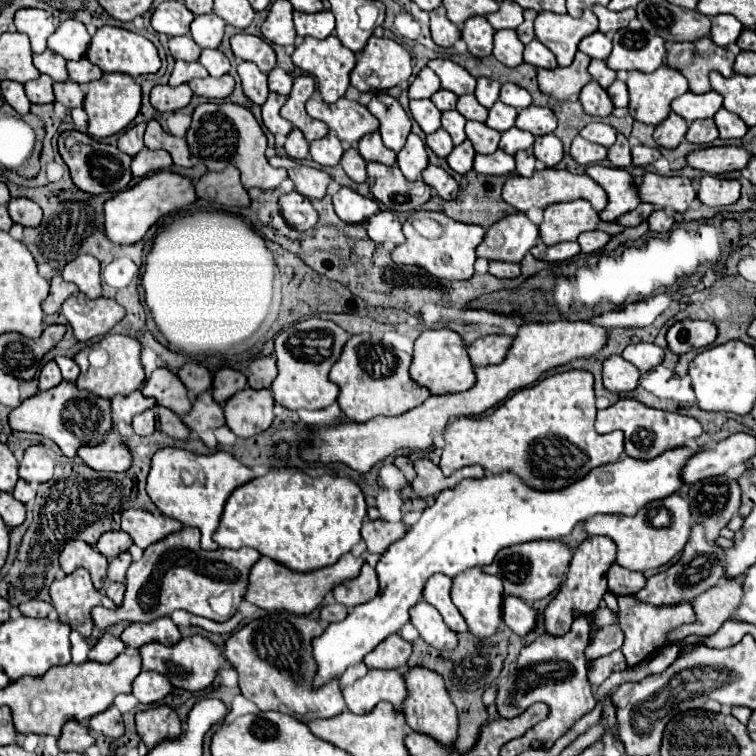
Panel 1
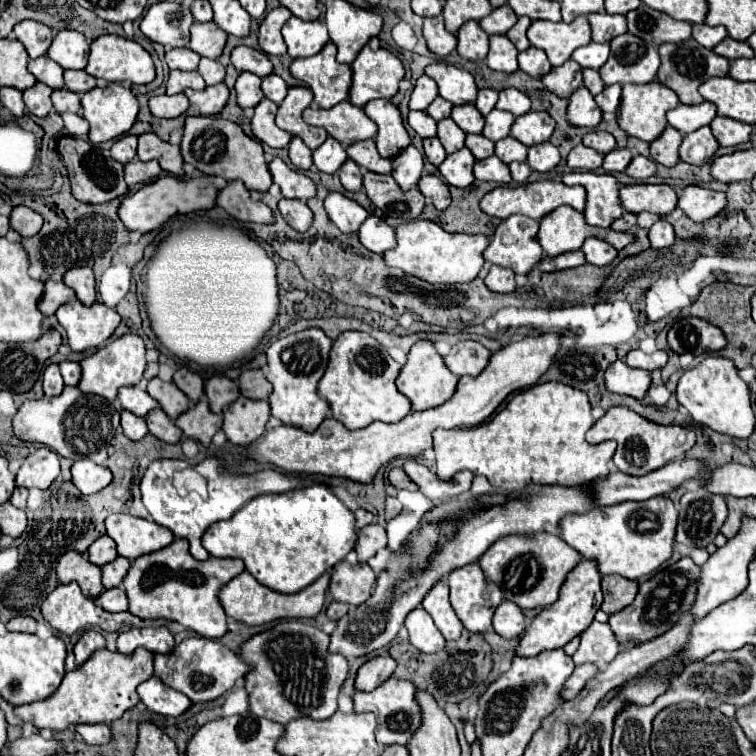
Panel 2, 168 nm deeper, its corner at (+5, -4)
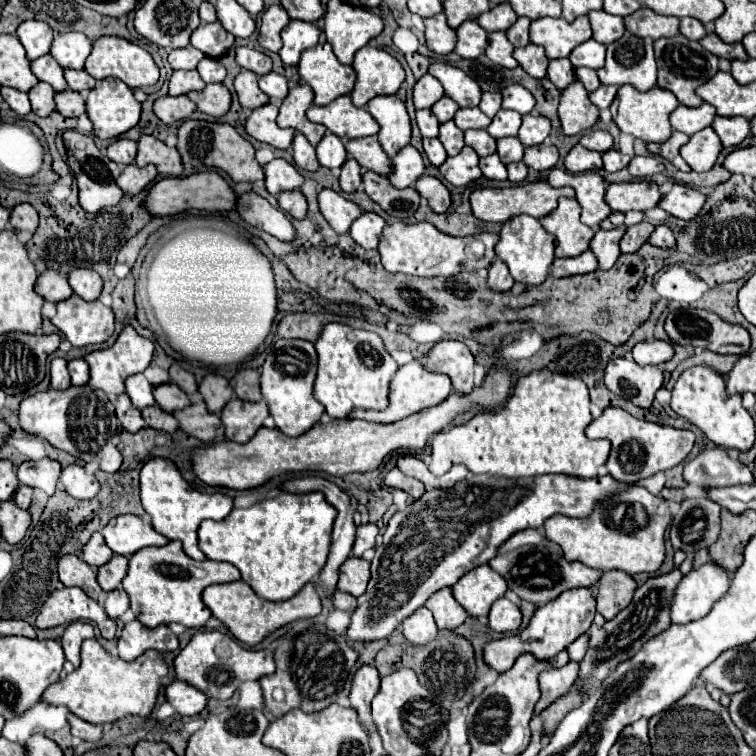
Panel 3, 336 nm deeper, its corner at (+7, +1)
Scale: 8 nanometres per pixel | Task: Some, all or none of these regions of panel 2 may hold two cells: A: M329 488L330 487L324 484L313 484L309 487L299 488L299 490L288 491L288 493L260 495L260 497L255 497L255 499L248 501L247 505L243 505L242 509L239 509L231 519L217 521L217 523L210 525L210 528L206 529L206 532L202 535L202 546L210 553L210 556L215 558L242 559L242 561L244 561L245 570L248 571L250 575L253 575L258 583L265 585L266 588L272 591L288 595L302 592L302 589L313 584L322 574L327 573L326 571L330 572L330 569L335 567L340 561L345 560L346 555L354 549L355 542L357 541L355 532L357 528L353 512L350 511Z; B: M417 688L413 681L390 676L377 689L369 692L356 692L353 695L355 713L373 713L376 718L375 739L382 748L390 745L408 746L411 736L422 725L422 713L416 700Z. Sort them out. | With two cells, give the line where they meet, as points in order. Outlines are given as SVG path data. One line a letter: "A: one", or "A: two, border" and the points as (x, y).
A: one
B: one

